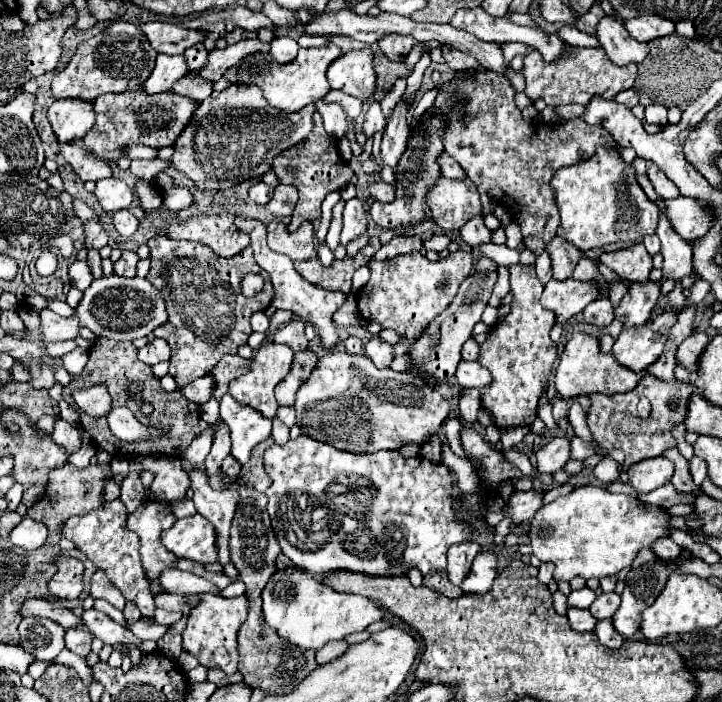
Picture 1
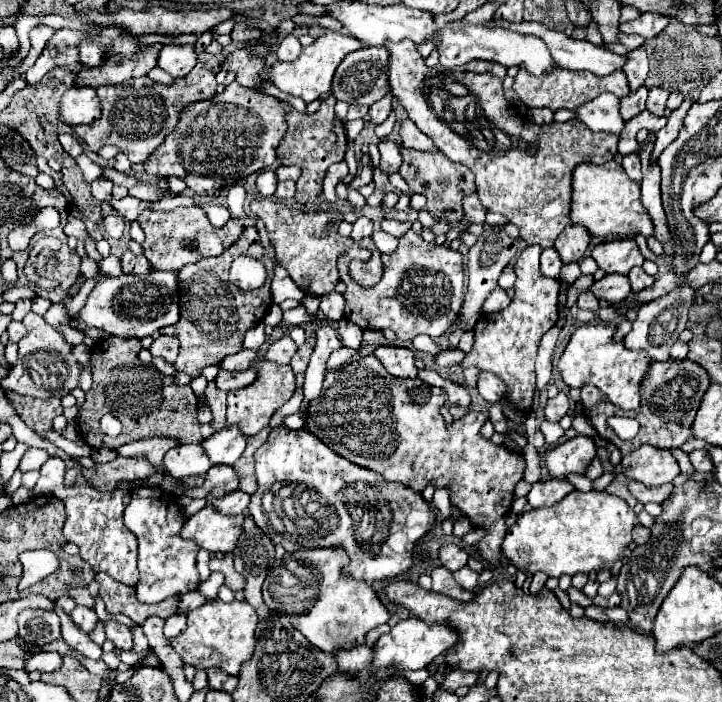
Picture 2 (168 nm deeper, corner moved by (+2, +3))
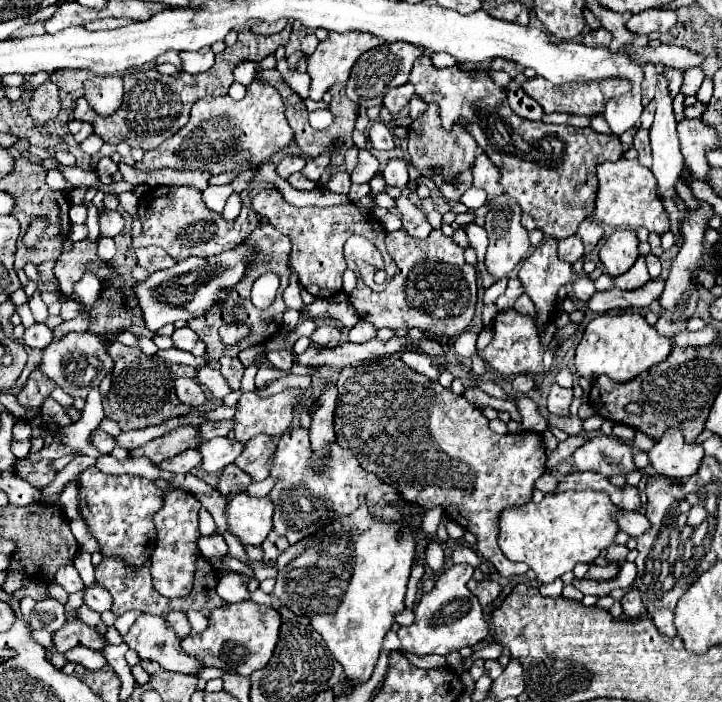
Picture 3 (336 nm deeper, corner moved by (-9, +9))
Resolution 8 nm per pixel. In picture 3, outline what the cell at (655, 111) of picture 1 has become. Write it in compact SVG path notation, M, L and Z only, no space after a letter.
M665 68L663 76L665 76L667 84L669 84L669 94L675 98L679 94L679 88L681 88L681 82L683 82L683 72L675 70L675 68Z

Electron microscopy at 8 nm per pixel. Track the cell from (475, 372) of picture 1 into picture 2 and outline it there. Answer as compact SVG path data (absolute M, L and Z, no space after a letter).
M482 372L478 378L478 392L486 402L500 402L506 394L506 386L496 374Z

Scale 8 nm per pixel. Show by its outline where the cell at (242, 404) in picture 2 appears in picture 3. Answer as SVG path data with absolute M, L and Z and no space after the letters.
M285 388L279 394L273 394L273 396L267 396L267 398L259 396L257 392L243 392L241 398L239 398L239 402L237 402L235 416L233 416L233 434L235 434L235 440L247 442L255 434L281 436L291 426L295 406L303 398L303 394L305 394L303 388Z

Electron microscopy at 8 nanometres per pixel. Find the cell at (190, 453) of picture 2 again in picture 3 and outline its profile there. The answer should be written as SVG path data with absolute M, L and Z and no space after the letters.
M191 448L191 450L181 452L179 456L173 456L173 460L165 460L165 464L161 464L159 468L179 474L179 472L189 472L189 470L201 466L201 460L203 460L201 452L197 448Z

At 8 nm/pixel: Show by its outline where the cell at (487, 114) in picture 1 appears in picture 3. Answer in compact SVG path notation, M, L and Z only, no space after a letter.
M427 52L415 60L409 82L425 104L439 106L439 116L447 132L459 122L469 130L487 158L501 168L499 184L503 192L517 200L521 210L535 220L547 238L561 240L573 236L581 220L593 214L597 164L605 160L615 162L623 156L623 144L617 134L607 136L591 128L525 120L511 110L505 88L501 88L487 70L463 70L459 66L435 68Z

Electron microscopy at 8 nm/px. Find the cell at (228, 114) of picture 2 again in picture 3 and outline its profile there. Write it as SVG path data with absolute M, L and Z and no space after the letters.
M253 80L247 86L247 94L243 100L233 100L229 96L207 96L203 100L197 100L191 108L189 122L175 136L165 140L159 148L147 150L143 160L137 162L137 168L175 168L223 174L233 172L235 164L239 166L243 162L249 162L251 168L259 166L279 150L287 148L291 140L293 130L287 124L279 92L269 84Z

